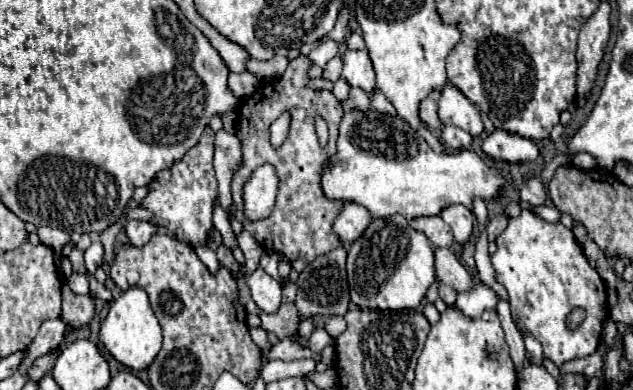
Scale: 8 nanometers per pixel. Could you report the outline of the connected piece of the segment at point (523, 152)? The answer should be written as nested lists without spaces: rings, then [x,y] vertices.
[[[500,129],[484,139],[482,151],[494,161],[506,163],[530,163],[538,157],[538,145],[534,141]]]

